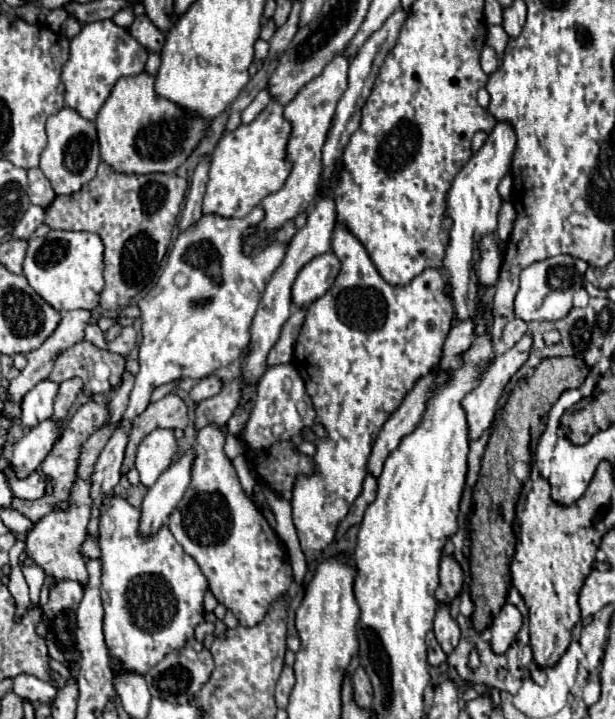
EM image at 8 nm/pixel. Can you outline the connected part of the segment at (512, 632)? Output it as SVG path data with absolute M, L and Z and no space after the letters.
M504 604L500 614L494 618L492 626L490 626L490 632L492 632L492 640L490 640L490 646L496 654L504 654L510 644L516 640L516 634L522 626L522 614L518 612L516 606L512 604Z

